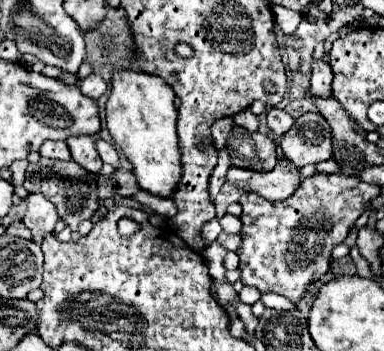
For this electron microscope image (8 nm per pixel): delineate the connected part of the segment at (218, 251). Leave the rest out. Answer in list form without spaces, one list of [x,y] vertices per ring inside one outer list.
[[[217,239],[203,251],[203,259],[205,259],[205,265],[209,267],[211,277],[213,277],[217,283],[227,283],[227,285],[231,285],[231,283],[227,281],[227,277],[225,277],[227,269],[225,269],[225,265],[223,265],[223,259],[225,259],[227,255],[229,255],[229,251],[227,251]]]

